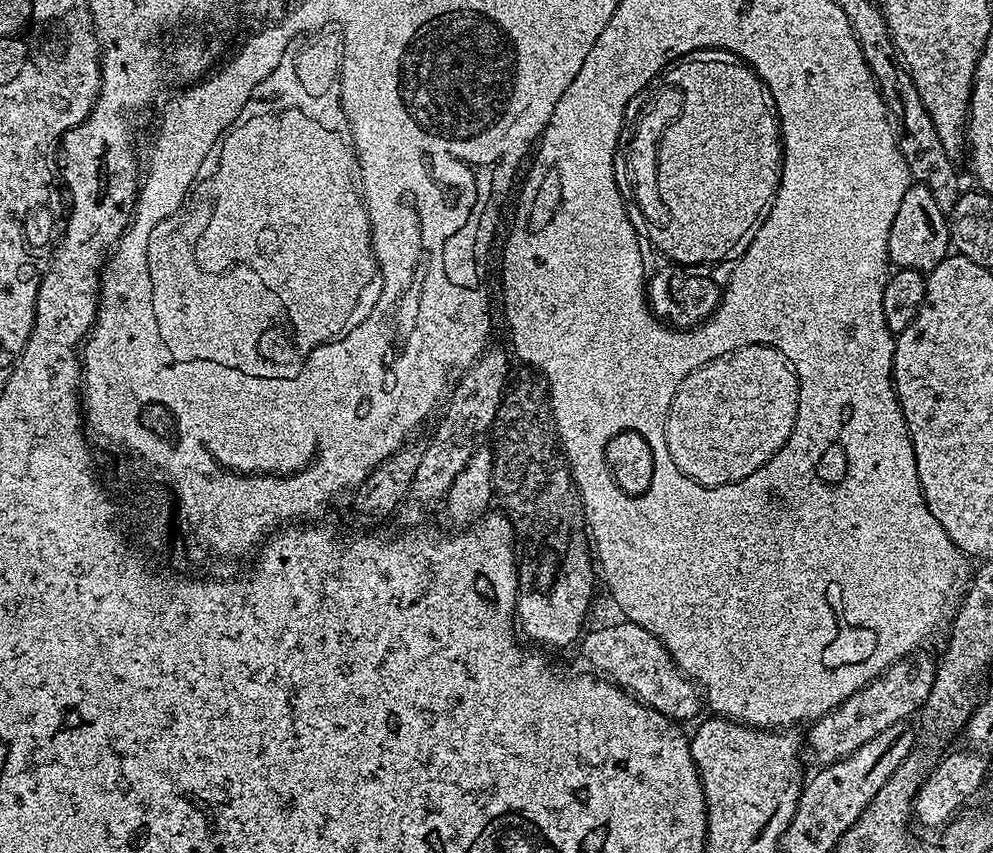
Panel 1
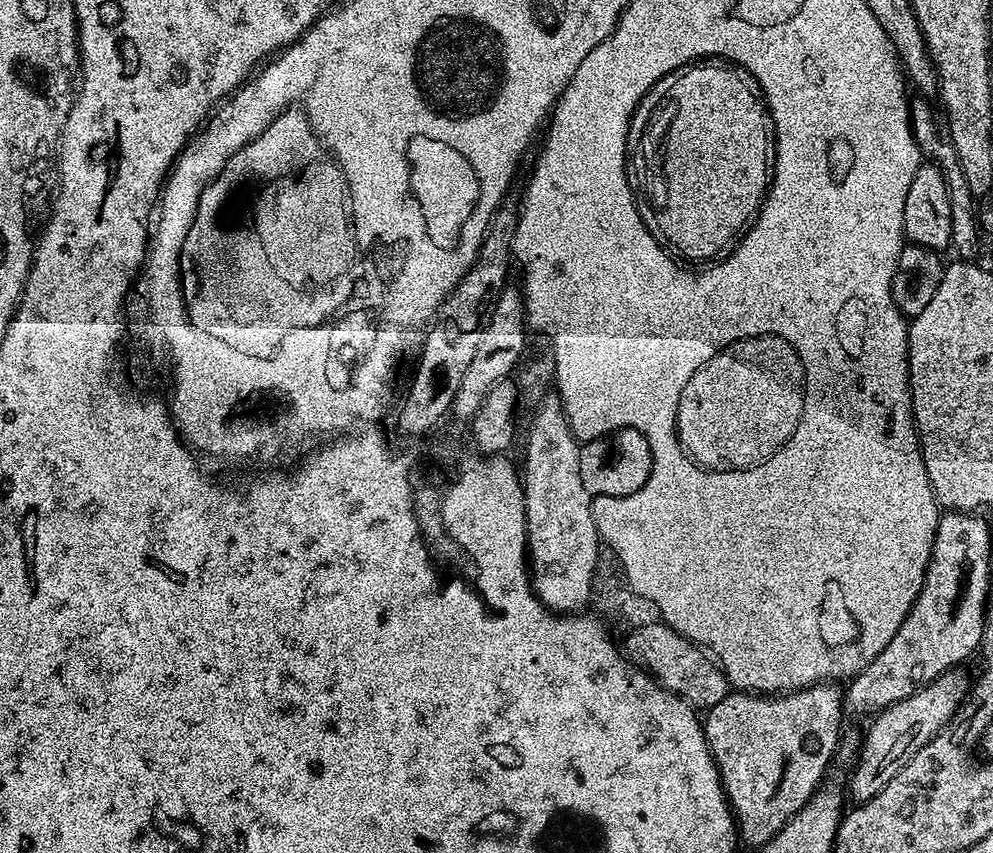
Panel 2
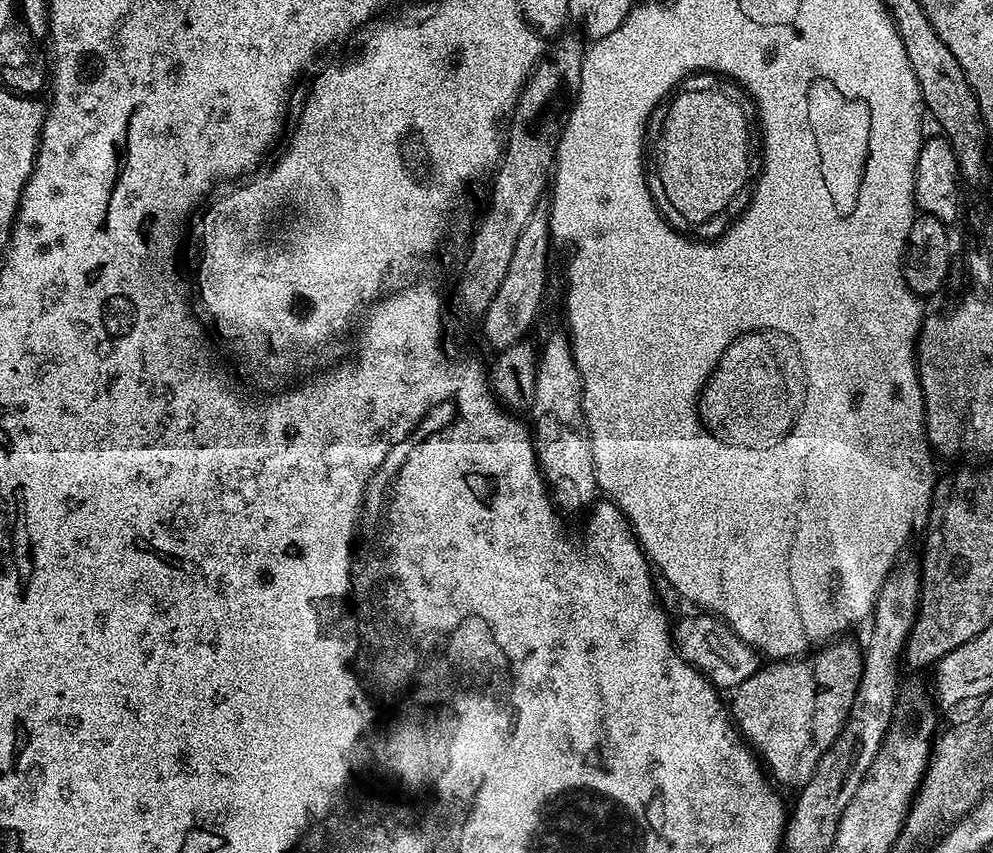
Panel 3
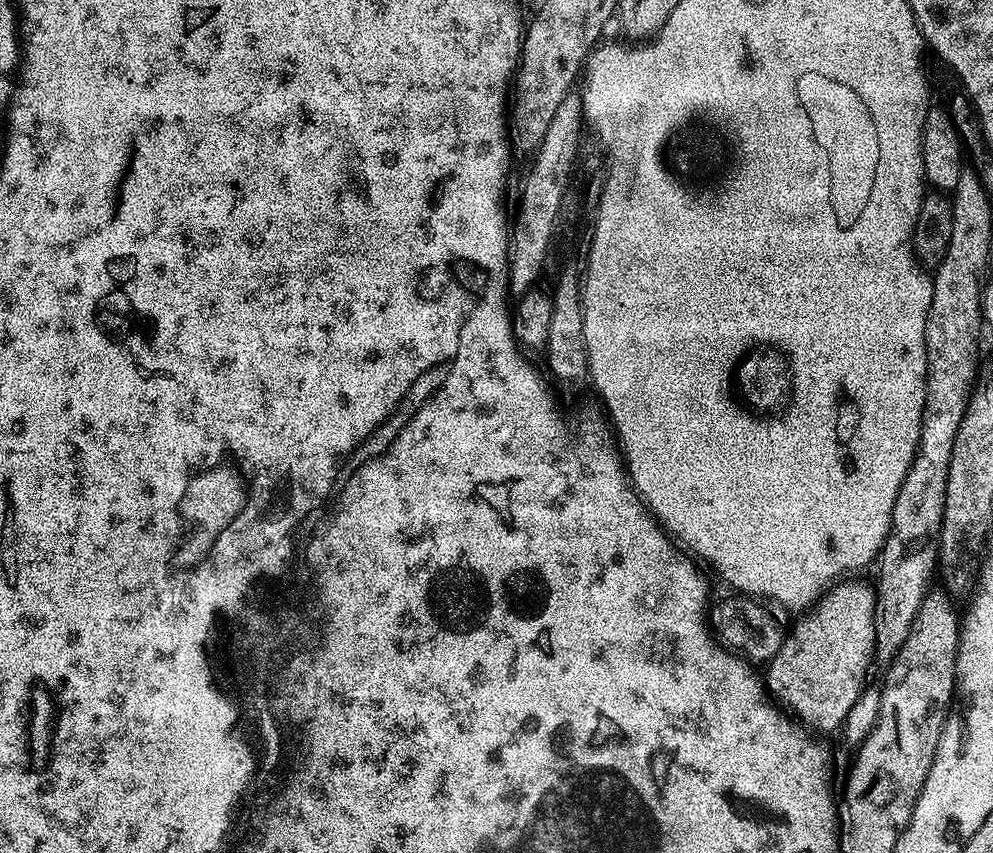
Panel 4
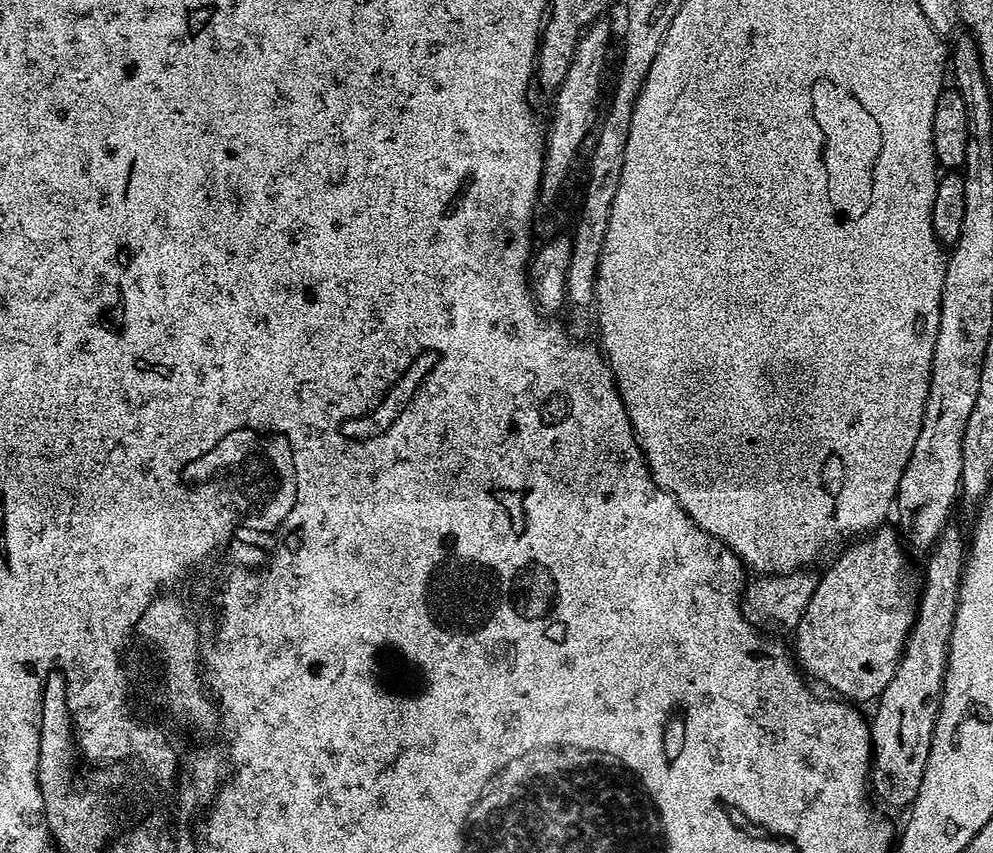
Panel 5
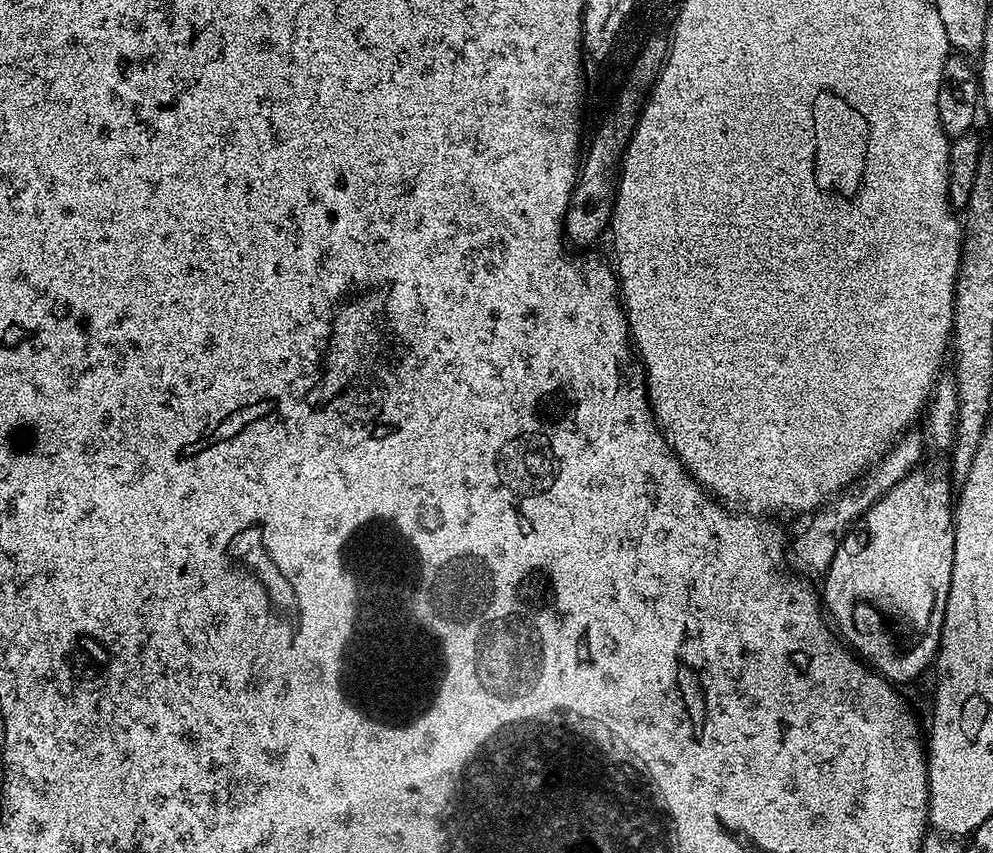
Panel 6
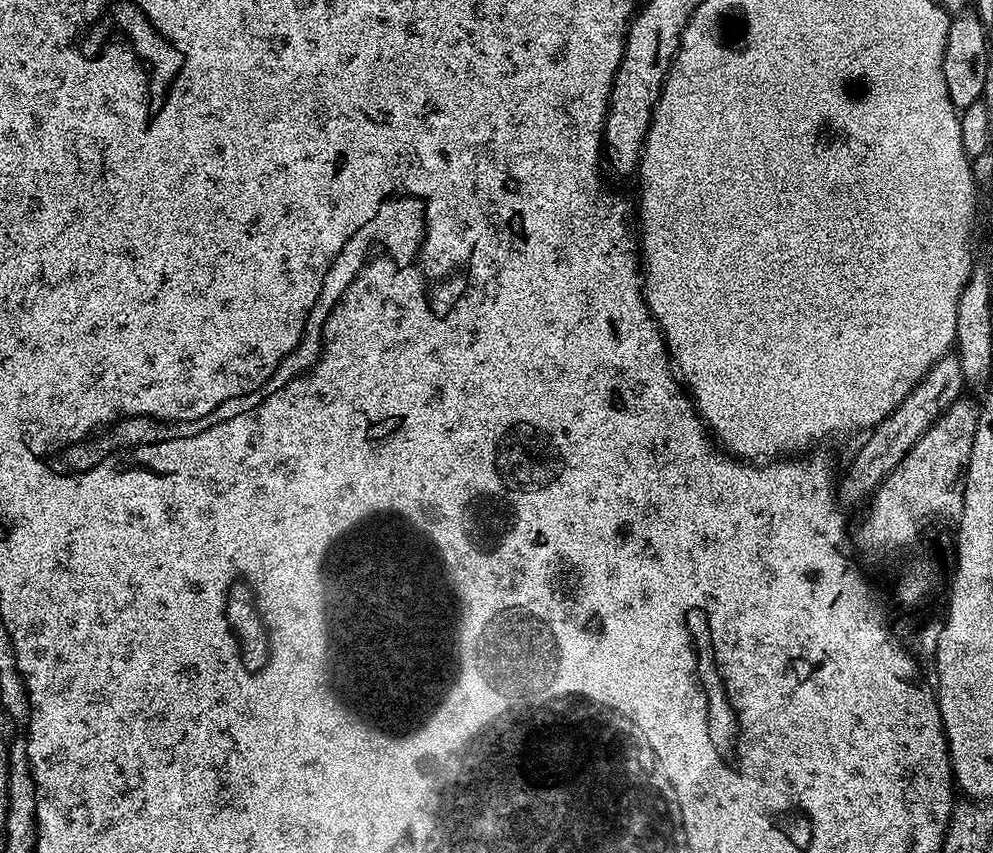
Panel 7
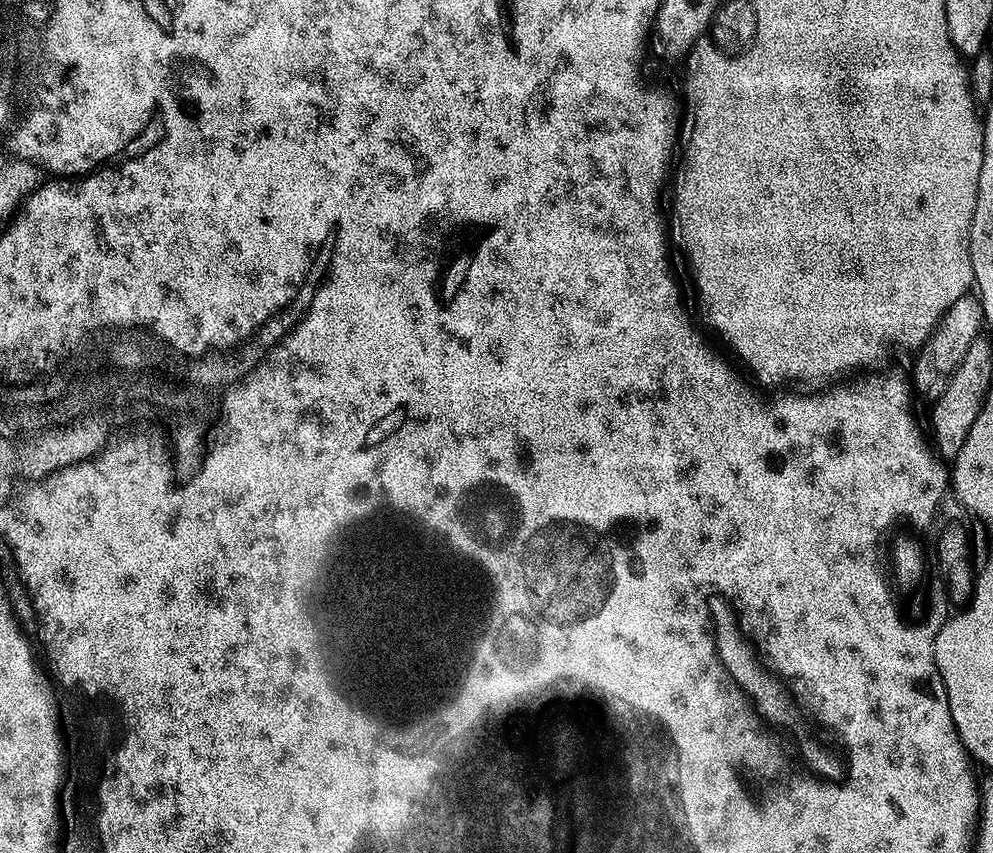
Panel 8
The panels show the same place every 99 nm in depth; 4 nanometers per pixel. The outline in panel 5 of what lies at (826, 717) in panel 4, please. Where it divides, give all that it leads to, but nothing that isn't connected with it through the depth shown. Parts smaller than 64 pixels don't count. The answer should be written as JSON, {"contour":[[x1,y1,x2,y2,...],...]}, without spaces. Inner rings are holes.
{"contour":[[881,526,857,539,816,581,816,589,794,629,794,659,805,677,829,688,829,693,849,702,875,701,890,686,894,670,912,633,918,605,917,593,908,577,905,545,895,527]]}

